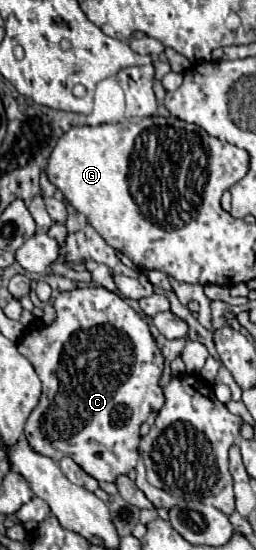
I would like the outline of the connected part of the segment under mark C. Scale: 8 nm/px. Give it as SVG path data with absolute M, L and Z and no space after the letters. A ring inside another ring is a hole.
M101 285L63 291L53 301L53 307L53 323L29 327L17 343L19 353L29 359L43 383L41 399L27 419L25 437L33 451L53 461L69 455L97 481L115 481L119 475L127 475L137 465L141 423L151 411L161 409L165 401L163 389L159 385L165 357L141 315L125 299ZM47 417L81 417L81 423L51 423Z

